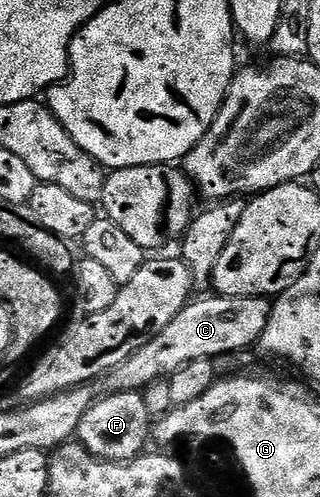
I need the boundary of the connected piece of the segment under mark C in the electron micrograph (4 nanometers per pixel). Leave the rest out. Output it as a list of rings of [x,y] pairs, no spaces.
[[[209,294],[205,300],[193,299],[142,350],[130,354],[122,366],[114,366],[102,377],[103,391],[138,392],[148,388],[156,380],[167,380],[182,366],[199,360],[215,361],[216,356],[228,356],[231,352],[240,352],[243,348],[255,345],[260,335],[266,330],[266,322],[270,318],[271,303],[263,296],[217,296]]]

